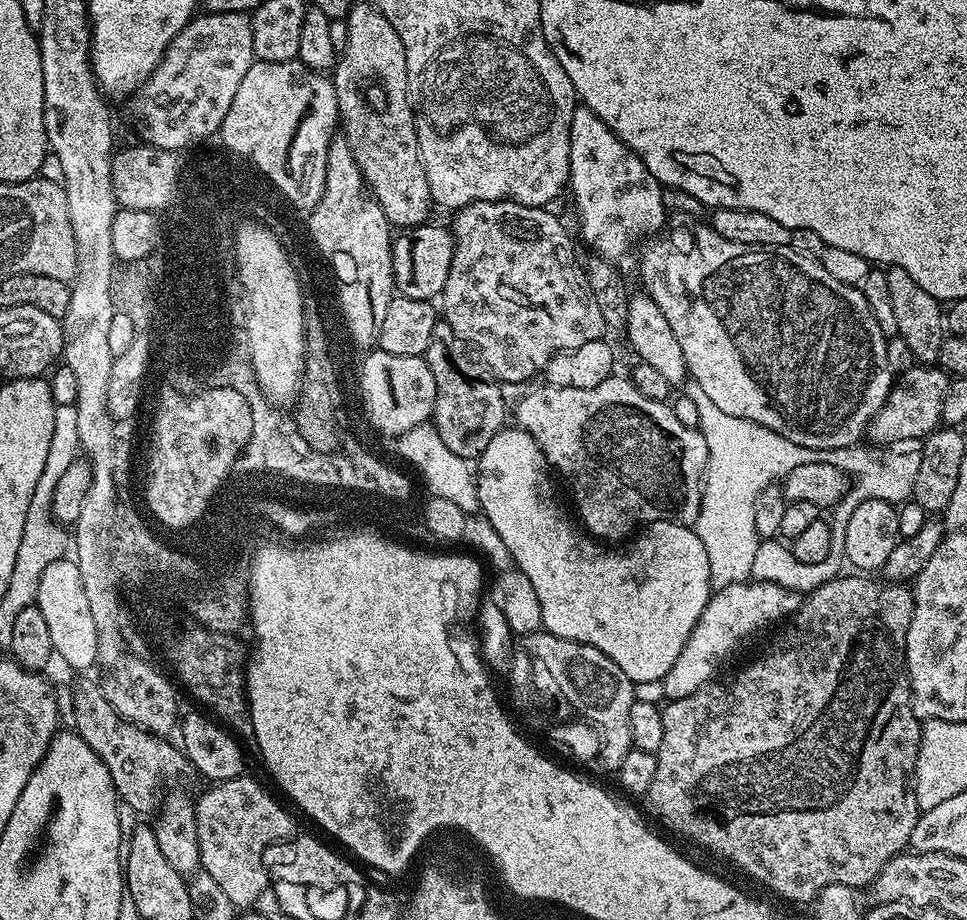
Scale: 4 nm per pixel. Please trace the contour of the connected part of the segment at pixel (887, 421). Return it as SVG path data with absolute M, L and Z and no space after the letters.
M913 366L903 372L893 383L892 392L878 410L878 414L874 414L874 418L868 423L867 439L872 439L876 444L896 446L899 440L916 442L929 432L936 431L942 424L942 398L946 398L949 383L949 373L939 366Z

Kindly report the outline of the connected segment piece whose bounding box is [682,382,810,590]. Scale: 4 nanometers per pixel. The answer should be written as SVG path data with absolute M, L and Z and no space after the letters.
M694 382L685 383L682 392L698 406L698 427L706 438L708 451L703 502L694 527L710 561L713 589L724 589L751 579L754 557L761 542L754 523L758 494L794 470L794 466L802 466L802 462L809 459L810 450L806 446L798 446L798 442L790 442L790 438L782 438L782 434L774 434L774 430L766 426L758 426L758 422L734 418L734 414L718 410L702 386Z

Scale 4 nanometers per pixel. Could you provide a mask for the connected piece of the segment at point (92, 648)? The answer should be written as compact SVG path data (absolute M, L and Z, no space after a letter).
M63 558L50 562L46 570L42 572L35 605L38 610L42 610L42 614L46 617L52 651L59 659L61 656L72 668L88 668L92 663L97 663L98 645L94 619L75 559Z

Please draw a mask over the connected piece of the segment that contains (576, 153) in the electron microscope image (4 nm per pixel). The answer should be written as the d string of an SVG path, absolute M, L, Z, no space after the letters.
M577 106L574 118L570 118L570 174L568 188L572 192L572 204L576 207L576 216L580 219L580 236L592 247L593 253L605 260L620 262L620 259L632 248L635 240L643 241L644 232L651 228L663 229L666 224L666 211L663 206L664 188L646 170L640 156L634 154L616 137L616 134L590 109Z

